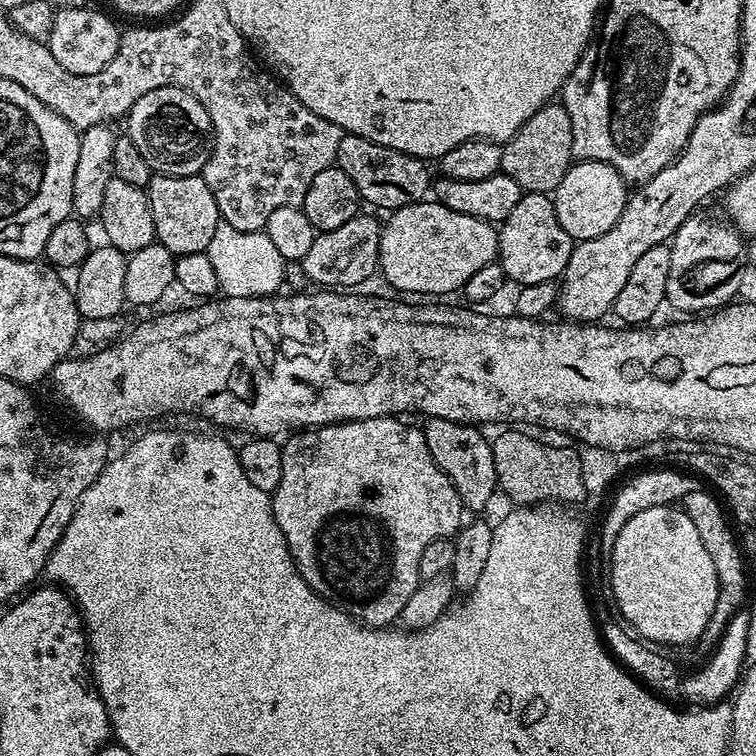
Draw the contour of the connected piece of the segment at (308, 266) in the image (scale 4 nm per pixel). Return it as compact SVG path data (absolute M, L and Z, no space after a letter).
M360 212L336 230L317 233L309 253L301 261L311 283L322 288L350 290L374 276L379 267L381 227L379 219Z

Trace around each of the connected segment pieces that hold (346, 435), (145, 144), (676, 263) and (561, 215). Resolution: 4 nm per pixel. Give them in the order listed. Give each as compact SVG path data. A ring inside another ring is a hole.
M383 416L369 420L348 420L345 424L324 424L321 428L309 428L289 435L283 441L280 450L282 478L279 479L278 486L270 494L274 522L278 522L278 530L282 530L282 534L286 538L286 546L290 550L298 574L324 599L347 606L348 615L353 620L360 621L366 628L387 628L399 621L402 606L406 606L410 594L414 594L414 590L422 579L420 575L422 550L426 550L426 546L430 546L430 542L435 540L447 540L455 537L462 527L462 519L460 520L462 505L450 478L446 478L444 471L434 462L434 458L430 454L430 446L426 446L423 431L412 424L403 424L404 422L400 418Z
M171 84L150 94L142 94L126 117L126 135L152 167L153 173L166 176L195 176L203 173L212 153L210 114L194 94Z
M697 210L682 222L682 226L670 241L670 278L666 278L664 295L667 303L673 304L680 314L708 314L713 310L733 303L746 269L746 240L735 228L727 215L715 216L712 212Z
M593 160L573 163L566 170L562 182L558 182L554 193L558 222L562 222L562 230L566 230L573 241L598 238L598 234L606 234L606 230L618 222L618 214L622 214L629 195L629 185L620 177L618 170L614 170L614 166Z

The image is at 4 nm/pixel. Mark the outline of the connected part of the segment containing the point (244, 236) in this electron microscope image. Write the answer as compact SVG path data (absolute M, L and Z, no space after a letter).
M221 222L218 230L214 230L214 238L210 238L207 254L210 266L214 266L219 291L225 296L271 296L279 293L285 283L286 262L263 230L236 230L234 226Z

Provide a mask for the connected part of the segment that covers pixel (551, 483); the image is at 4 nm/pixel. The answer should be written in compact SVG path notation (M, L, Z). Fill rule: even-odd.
M508 435L497 440L494 454L496 483L516 506L544 506L545 497L575 500L580 496L580 472L576 456L569 451L540 447L524 436Z

